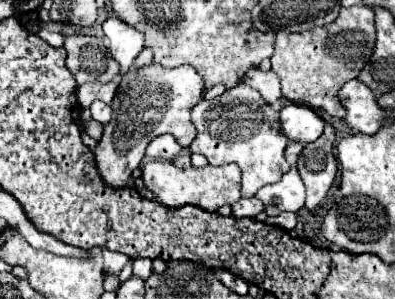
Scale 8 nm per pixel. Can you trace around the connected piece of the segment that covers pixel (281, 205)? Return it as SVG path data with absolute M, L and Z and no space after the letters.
M296 165L290 167L290 171L274 185L268 185L256 193L260 201L266 205L266 215L280 215L284 211L298 211L304 207L304 183L298 175Z

